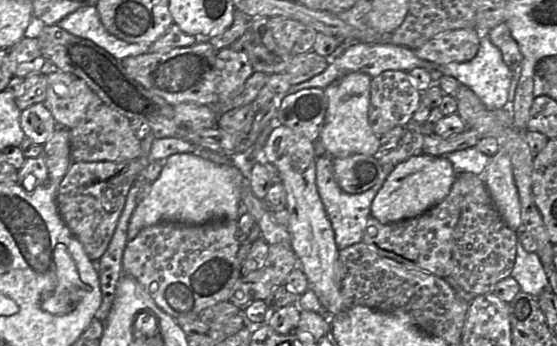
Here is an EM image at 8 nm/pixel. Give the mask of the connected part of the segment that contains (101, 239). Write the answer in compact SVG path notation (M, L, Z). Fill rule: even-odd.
M148 157L132 160L73 161L57 191L57 208L65 224L80 241L91 261L96 262L106 251L123 211L127 194L137 176L150 163Z

